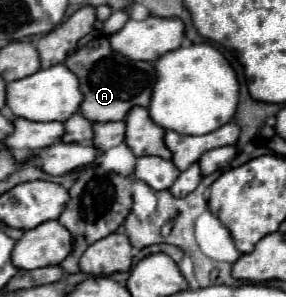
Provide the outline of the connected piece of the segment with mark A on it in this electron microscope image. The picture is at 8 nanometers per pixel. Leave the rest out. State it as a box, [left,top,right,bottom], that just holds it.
[64,37,156,123]

